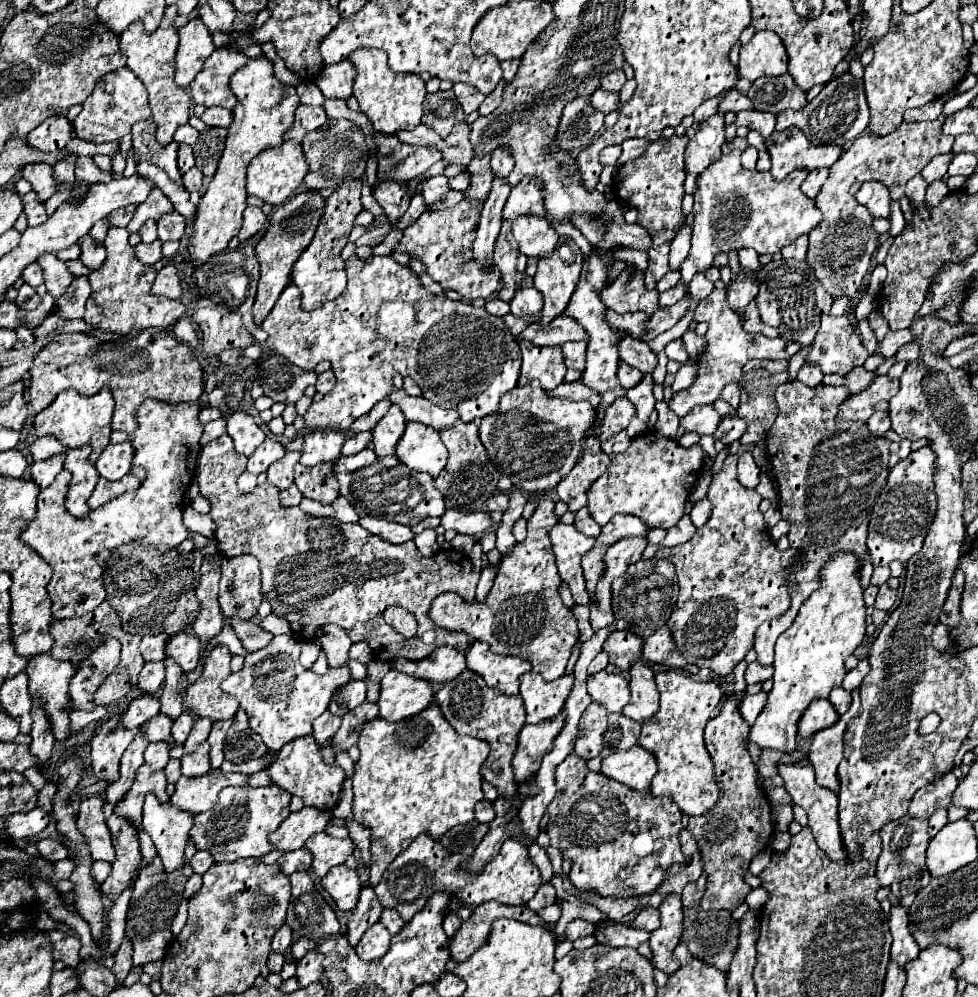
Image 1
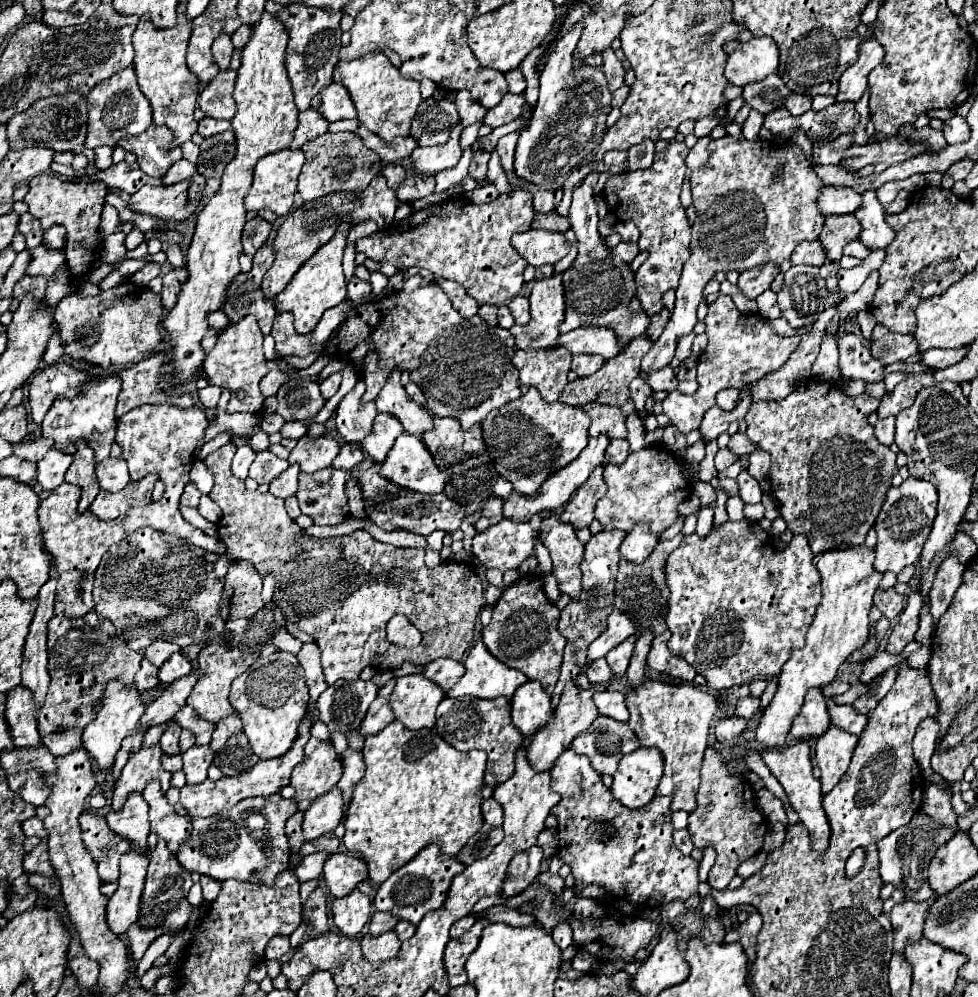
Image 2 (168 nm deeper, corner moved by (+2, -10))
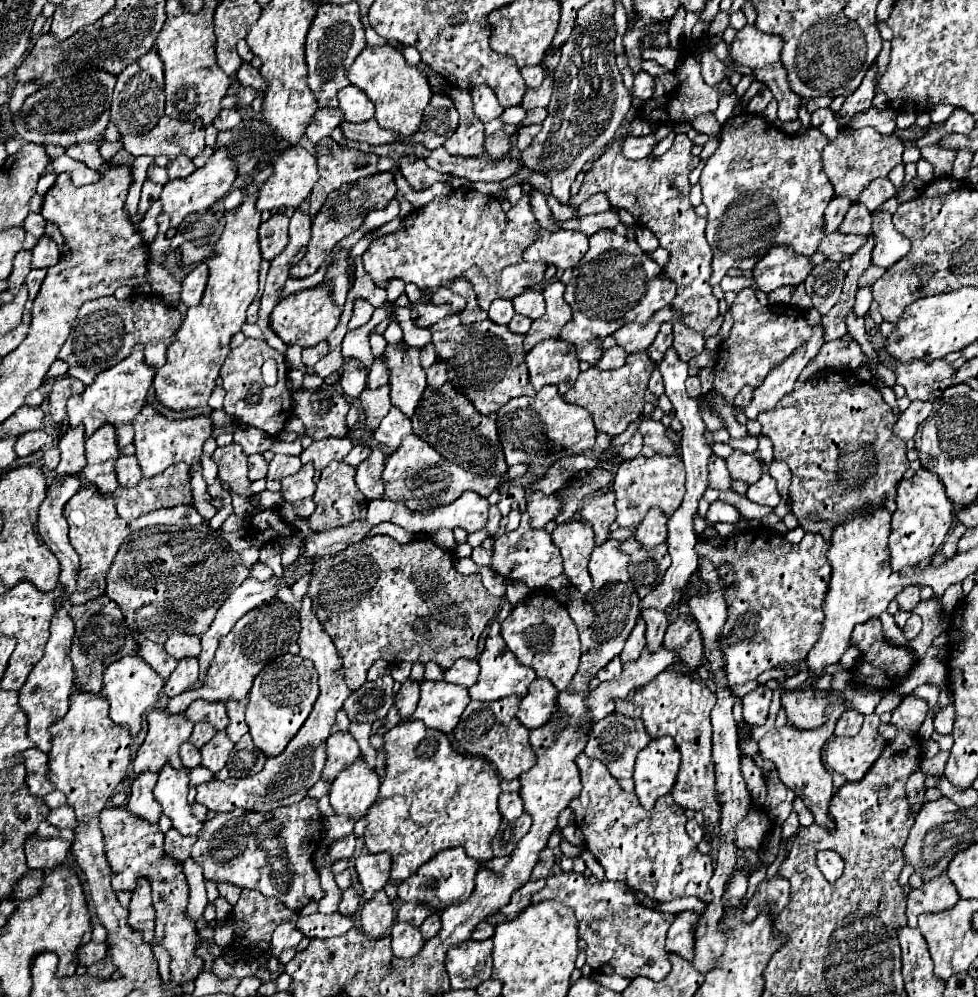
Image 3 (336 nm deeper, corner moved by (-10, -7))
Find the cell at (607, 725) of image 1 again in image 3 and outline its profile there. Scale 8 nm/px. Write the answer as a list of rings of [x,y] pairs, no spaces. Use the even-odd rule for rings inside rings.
[[[611,714],[605,720],[597,722],[591,732],[589,732],[589,740],[585,746],[585,754],[589,758],[597,758],[601,760],[607,770],[617,778],[631,778],[633,776],[633,764],[635,764],[635,756],[639,750],[643,750],[647,744],[651,742],[649,734],[645,732],[645,726],[641,722],[641,718],[629,718],[623,714]]]

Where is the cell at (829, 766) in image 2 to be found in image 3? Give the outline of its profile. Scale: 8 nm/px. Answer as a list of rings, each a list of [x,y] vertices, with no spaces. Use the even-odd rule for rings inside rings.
[[[867,714],[859,734],[851,738],[835,738],[825,748],[825,762],[831,770],[843,774],[847,782],[857,782],[865,776],[873,760],[881,754],[885,740],[877,732],[879,716]]]

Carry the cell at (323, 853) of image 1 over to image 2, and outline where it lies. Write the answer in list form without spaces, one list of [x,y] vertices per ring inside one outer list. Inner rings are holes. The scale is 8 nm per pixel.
[[[333,853],[325,861],[323,879],[333,897],[349,895],[367,877],[367,863],[353,853]]]

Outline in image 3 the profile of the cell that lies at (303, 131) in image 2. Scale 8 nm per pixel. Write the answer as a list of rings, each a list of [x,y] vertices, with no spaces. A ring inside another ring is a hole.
[[[319,108],[313,116],[313,120],[309,122],[309,128],[307,128],[305,136],[313,144],[317,144],[321,138],[329,136],[341,124],[341,118],[343,118],[341,108]]]

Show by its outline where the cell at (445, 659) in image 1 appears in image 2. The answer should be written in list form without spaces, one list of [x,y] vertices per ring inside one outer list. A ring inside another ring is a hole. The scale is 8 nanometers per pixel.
[[[437,659],[429,665],[425,665],[425,677],[433,683],[437,683],[439,687],[443,687],[443,691],[449,691],[465,673],[465,667],[461,661],[453,661],[453,659]]]

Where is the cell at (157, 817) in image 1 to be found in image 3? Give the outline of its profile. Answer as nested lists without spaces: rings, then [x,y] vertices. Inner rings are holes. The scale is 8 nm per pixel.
[[[169,764],[159,772],[155,784],[155,798],[163,808],[163,814],[171,818],[173,828],[177,828],[185,836],[195,836],[203,822],[197,820],[187,802],[189,788],[189,770],[175,770]]]

